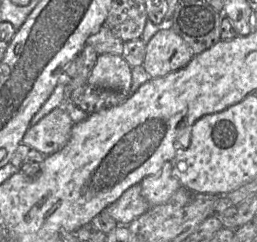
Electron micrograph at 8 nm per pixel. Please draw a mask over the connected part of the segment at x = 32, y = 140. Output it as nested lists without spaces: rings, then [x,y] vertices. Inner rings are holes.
[[[60,106],[30,126],[21,142],[48,156],[60,151],[68,143],[73,125],[65,108]]]

